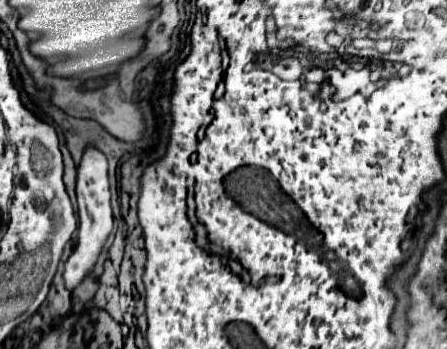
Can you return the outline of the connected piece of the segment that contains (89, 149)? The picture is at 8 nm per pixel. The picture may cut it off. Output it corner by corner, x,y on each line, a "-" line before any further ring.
86,146
82,160
76,168
76,198
78,198
78,246
66,260
64,280
68,288
80,284
80,280
94,268
98,254
104,248
104,242
112,230
112,210
110,210
110,186
108,186
108,162
106,156
94,146

